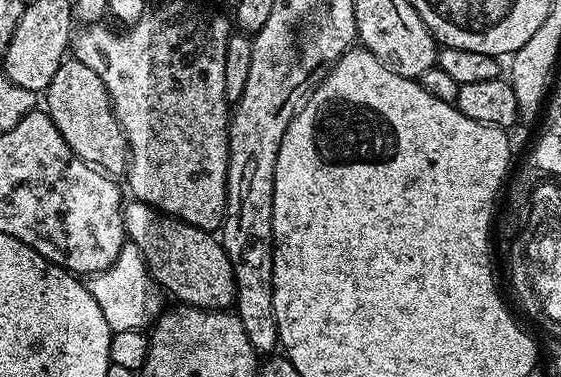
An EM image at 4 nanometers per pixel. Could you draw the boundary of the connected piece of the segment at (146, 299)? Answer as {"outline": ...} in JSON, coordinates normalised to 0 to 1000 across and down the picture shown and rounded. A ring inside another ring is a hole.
{"outline":[[[225,645],[212,684],[205,684],[205,695],[191,706],[191,716],[164,724],[157,735],[155,761],[169,801],[176,801],[176,822],[184,822],[184,844],[191,844],[201,881],[264,873],[278,859],[291,825],[289,767],[269,748],[266,708],[258,703],[248,653],[239,647]]]}

